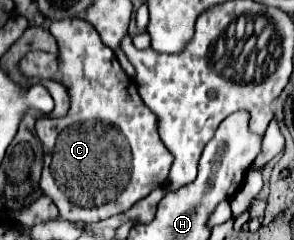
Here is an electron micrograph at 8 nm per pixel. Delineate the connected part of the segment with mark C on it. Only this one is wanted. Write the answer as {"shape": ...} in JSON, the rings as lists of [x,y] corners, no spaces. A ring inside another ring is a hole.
{"shape":[[[73,17],[73,19],[53,21],[49,25],[49,31],[53,33],[53,37],[57,37],[59,53],[51,55],[41,51],[29,51],[19,61],[19,71],[25,77],[53,79],[65,85],[71,97],[71,107],[65,117],[37,119],[35,129],[45,149],[45,165],[43,165],[39,187],[45,195],[53,199],[61,217],[65,217],[67,221],[97,223],[129,211],[139,199],[147,197],[153,189],[163,187],[169,175],[169,167],[173,163],[173,155],[163,145],[157,133],[157,127],[159,127],[157,115],[149,111],[149,107],[145,107],[145,103],[137,93],[135,81],[125,75],[113,51],[101,41],[97,29],[91,23],[83,19],[77,21],[77,17]]]}

